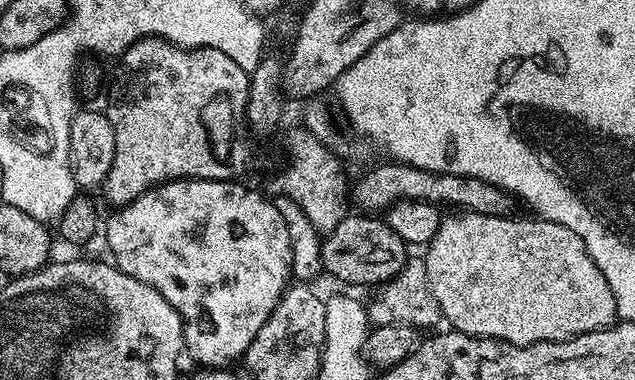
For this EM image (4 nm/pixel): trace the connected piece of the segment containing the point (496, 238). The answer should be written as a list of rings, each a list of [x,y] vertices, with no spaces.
[[[469,212],[451,214],[454,214],[451,218],[443,217],[439,221],[436,236],[432,236],[432,240],[425,247],[424,261],[426,279],[432,288],[432,296],[436,296],[443,319],[447,323],[450,321],[449,325],[453,329],[477,338],[495,338],[508,344],[531,346],[537,342],[563,342],[569,338],[603,330],[606,326],[614,325],[618,318],[618,309],[616,308],[616,300],[612,296],[612,288],[608,288],[608,280],[604,280],[604,272],[600,272],[600,268],[596,268],[592,256],[588,256],[588,252],[584,248],[584,240],[580,240],[580,236],[576,236],[576,232],[572,232],[572,228],[564,228],[564,224],[556,224],[555,222],[543,222],[537,216],[529,216],[530,218],[518,218],[519,216],[493,218],[492,216]]]

